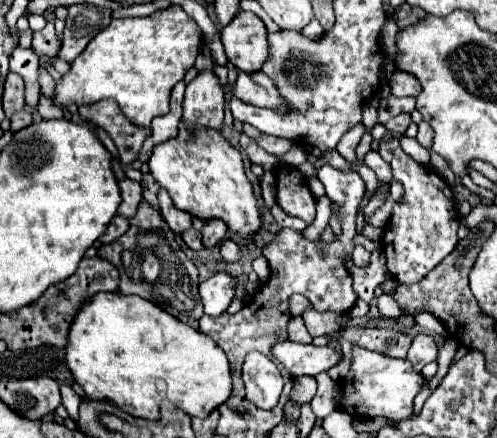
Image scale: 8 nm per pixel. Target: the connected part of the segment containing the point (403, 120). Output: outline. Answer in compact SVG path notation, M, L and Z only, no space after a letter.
M398 114L398 116L390 118L384 126L386 126L392 134L404 134L410 122L412 122L412 120L410 120L410 114Z

